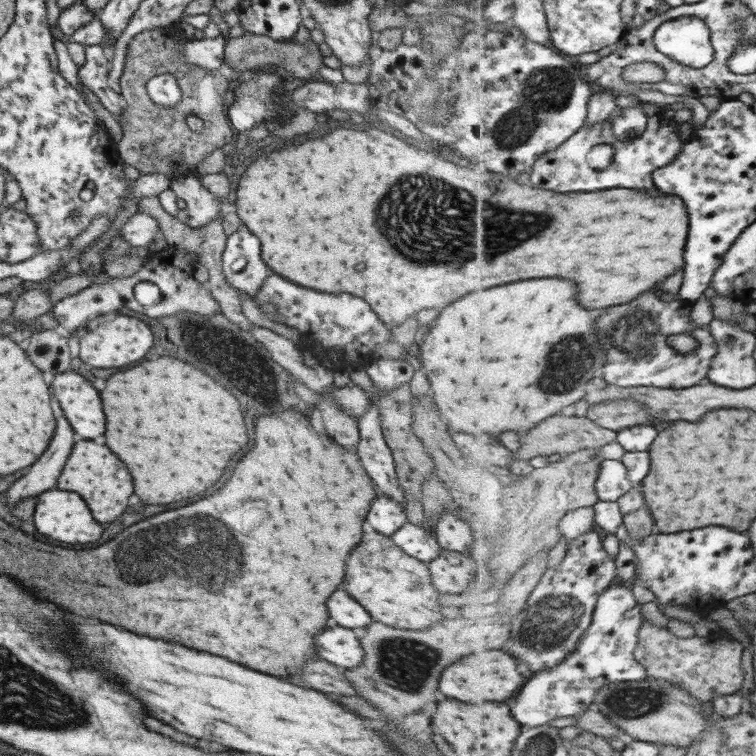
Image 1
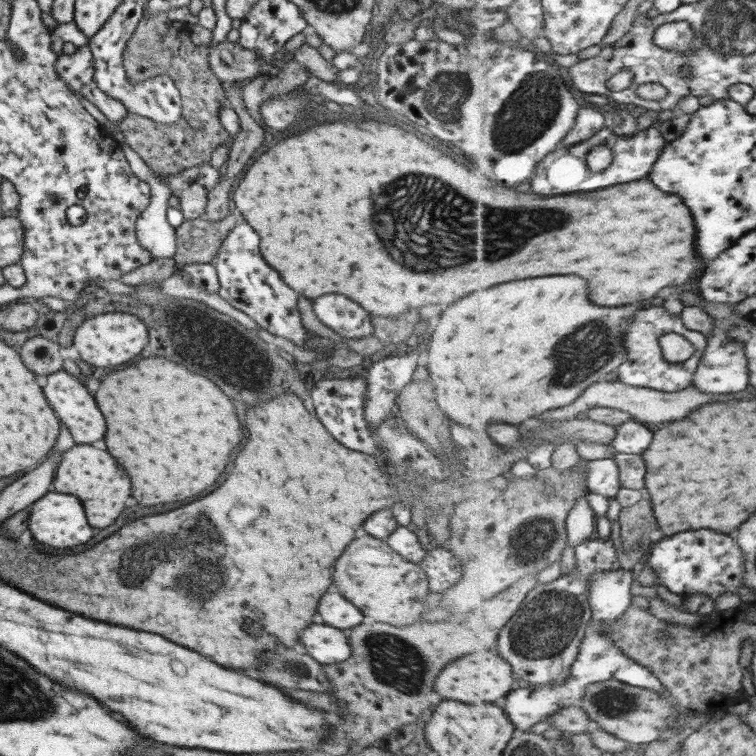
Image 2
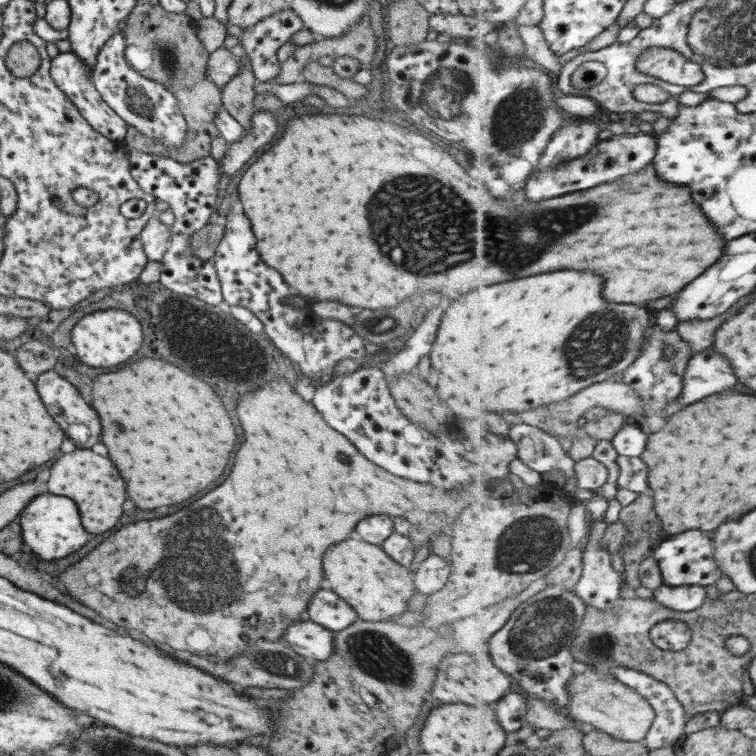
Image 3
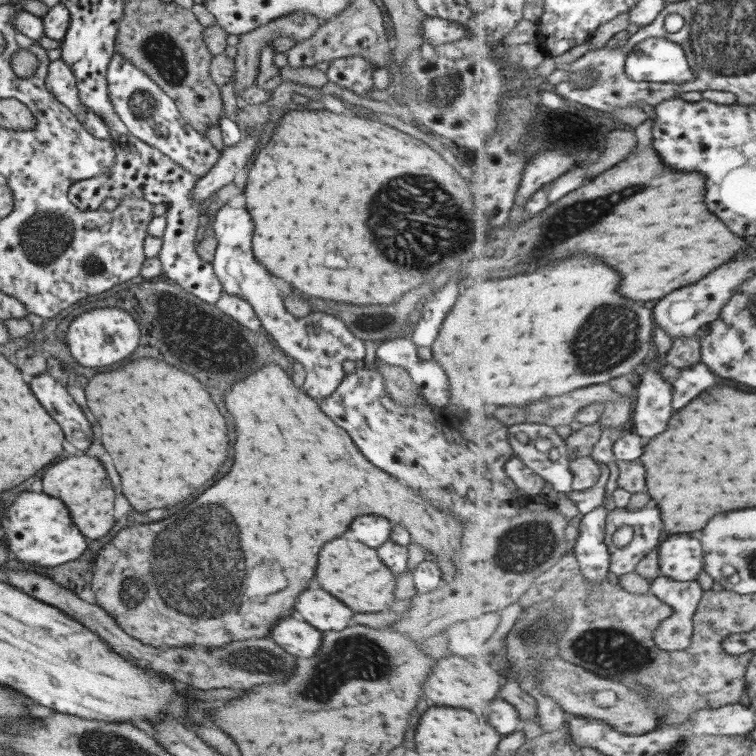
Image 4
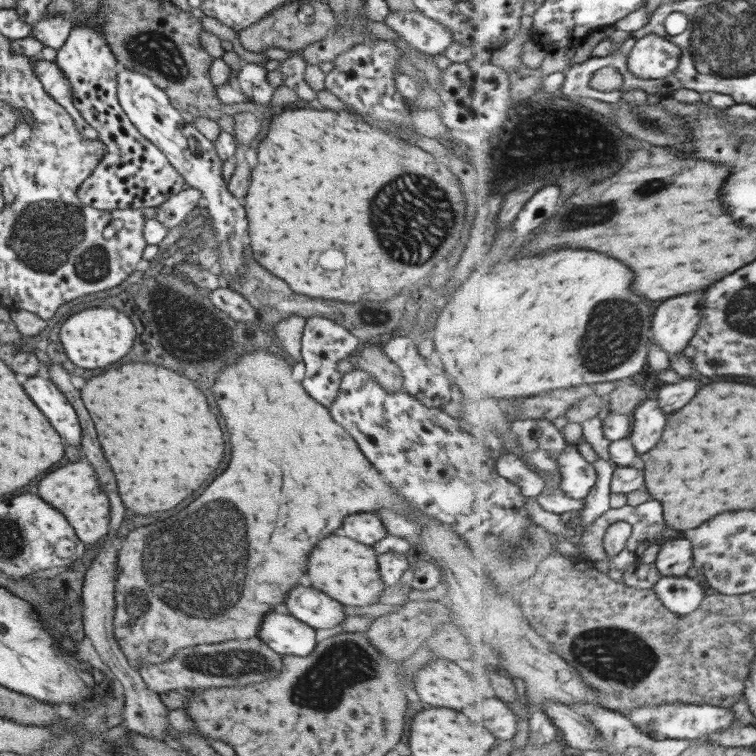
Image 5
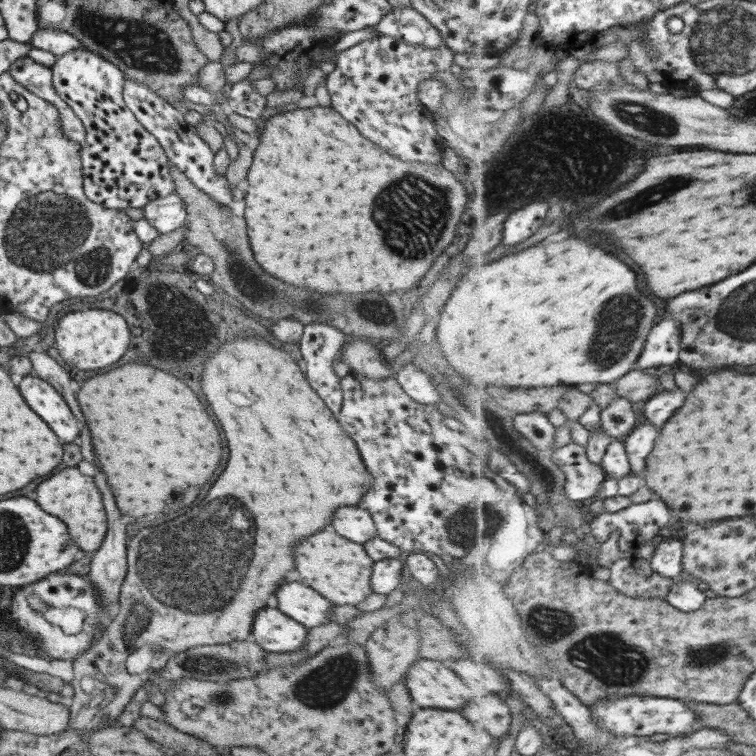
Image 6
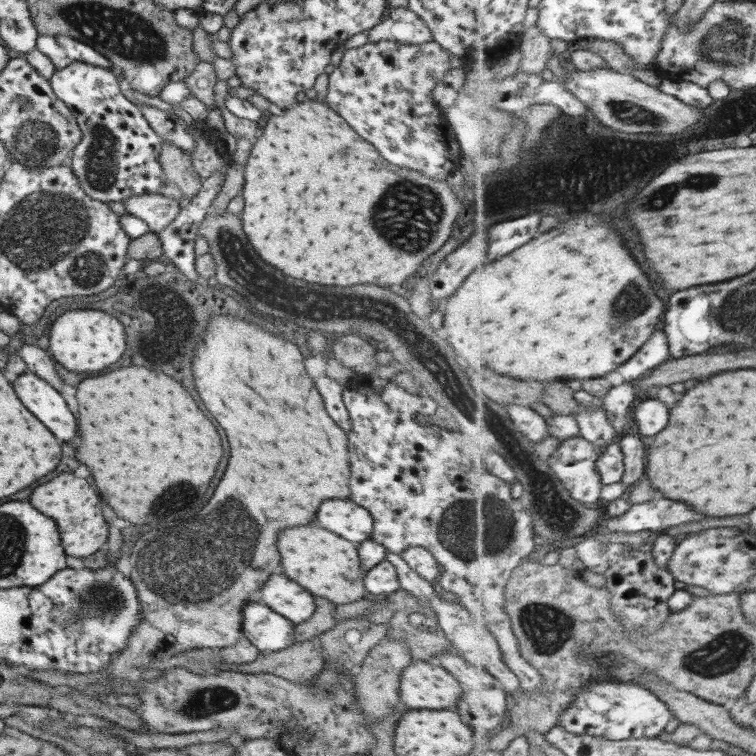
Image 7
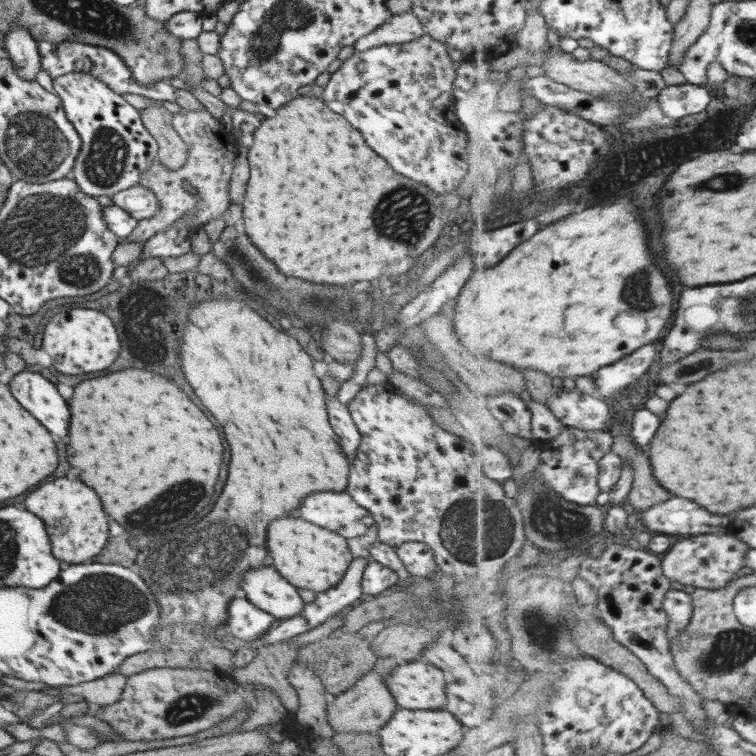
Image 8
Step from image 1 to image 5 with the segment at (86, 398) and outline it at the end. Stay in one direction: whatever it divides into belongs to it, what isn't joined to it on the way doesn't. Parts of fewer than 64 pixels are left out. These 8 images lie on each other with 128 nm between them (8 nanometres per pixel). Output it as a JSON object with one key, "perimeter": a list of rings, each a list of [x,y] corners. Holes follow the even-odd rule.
{"perimeter":[[[33,376],[23,384],[23,390],[27,392],[27,396],[35,402],[35,406],[43,412],[43,416],[51,422],[51,426],[67,444],[77,446],[81,442],[77,416],[53,382]]]}

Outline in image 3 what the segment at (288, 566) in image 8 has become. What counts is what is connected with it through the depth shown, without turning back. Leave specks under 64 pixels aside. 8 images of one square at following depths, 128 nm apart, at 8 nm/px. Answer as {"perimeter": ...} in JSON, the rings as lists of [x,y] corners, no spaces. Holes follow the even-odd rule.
{"perimeter":[[[343,540],[341,544],[327,548],[323,554],[323,574],[329,590],[343,598],[357,616],[361,616],[361,621],[395,618],[407,609],[407,601],[416,590],[409,567],[395,563],[378,544],[367,544],[363,540]]]}

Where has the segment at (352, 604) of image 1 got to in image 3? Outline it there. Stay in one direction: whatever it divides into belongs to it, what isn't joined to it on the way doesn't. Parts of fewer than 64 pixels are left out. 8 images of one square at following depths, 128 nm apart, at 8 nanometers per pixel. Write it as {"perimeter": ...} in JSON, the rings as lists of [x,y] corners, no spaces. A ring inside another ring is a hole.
{"perimeter":[[[319,590],[307,608],[309,620],[330,631],[342,631],[357,620],[357,614],[331,590]]]}

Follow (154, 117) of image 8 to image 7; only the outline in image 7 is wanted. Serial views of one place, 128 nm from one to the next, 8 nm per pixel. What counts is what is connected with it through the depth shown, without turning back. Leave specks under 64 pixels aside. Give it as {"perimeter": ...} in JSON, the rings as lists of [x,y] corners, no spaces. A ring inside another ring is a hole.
{"perimeter":[[[160,140],[159,165],[166,176],[166,182],[175,184],[183,196],[182,204],[185,204],[197,194],[203,180],[195,174],[195,169],[181,148],[173,146],[171,140]]]}

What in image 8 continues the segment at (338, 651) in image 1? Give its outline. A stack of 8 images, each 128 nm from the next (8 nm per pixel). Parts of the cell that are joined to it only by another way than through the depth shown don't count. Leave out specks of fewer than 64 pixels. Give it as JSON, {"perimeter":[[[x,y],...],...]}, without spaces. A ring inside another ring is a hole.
{"perimeter":[[[231,598],[227,602],[225,628],[238,640],[253,642],[259,640],[276,618],[249,603],[246,598]]]}

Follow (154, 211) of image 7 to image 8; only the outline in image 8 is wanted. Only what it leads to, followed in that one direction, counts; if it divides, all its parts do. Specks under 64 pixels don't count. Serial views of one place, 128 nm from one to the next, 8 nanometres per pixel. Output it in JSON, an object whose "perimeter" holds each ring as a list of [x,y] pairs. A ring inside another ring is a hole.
{"perimeter":[[[139,184],[111,194],[110,199],[113,205],[125,210],[135,220],[151,218],[155,212],[159,212],[155,194]]]}

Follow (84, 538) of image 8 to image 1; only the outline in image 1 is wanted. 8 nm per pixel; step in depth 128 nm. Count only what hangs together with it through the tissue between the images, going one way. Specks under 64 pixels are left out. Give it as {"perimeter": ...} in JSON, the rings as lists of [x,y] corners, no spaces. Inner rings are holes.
{"perimeter":[[[81,440],[81,442],[73,444],[71,454],[65,462],[65,468],[59,474],[57,488],[77,492],[85,500],[85,504],[89,506],[89,510],[97,522],[115,520],[125,510],[127,500],[133,494],[131,476],[129,476],[125,464],[121,464],[103,444],[95,444],[91,440]]]}

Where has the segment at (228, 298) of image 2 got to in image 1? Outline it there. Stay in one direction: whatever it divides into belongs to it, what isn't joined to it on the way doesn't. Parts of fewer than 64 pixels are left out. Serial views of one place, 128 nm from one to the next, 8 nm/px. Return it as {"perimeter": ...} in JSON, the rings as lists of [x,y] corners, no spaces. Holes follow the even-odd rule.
{"perimeter":[[[239,230],[226,236],[221,245],[221,272],[226,282],[237,292],[248,294],[251,300],[255,300],[257,289],[263,285],[263,279],[269,275],[265,264],[259,258],[259,242],[255,236],[251,236],[247,230]]]}

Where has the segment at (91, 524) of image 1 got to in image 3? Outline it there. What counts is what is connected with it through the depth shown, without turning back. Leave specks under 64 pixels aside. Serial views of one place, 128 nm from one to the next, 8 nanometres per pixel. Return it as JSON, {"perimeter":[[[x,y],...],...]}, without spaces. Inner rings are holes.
{"perimeter":[[[53,494],[35,496],[16,519],[21,529],[23,544],[27,545],[35,555],[45,561],[63,558],[75,552],[91,537],[81,526],[75,502],[65,498],[65,496],[53,496]]]}

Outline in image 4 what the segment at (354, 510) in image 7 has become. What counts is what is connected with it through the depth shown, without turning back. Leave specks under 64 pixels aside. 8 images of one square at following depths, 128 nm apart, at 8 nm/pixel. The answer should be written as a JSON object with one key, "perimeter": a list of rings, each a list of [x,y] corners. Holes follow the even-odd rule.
{"perimeter":[[[375,515],[359,516],[349,524],[349,532],[353,540],[374,549],[388,539],[391,530],[392,525],[387,519]]]}

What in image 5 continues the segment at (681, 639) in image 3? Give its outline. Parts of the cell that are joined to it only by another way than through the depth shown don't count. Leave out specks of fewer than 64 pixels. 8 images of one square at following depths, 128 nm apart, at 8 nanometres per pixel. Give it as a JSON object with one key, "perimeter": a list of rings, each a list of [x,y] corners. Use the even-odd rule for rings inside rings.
{"perimeter":[[[663,577],[654,590],[657,592],[663,604],[679,614],[679,616],[687,616],[695,612],[702,603],[702,600],[710,592],[701,588],[701,581],[687,577]]]}

